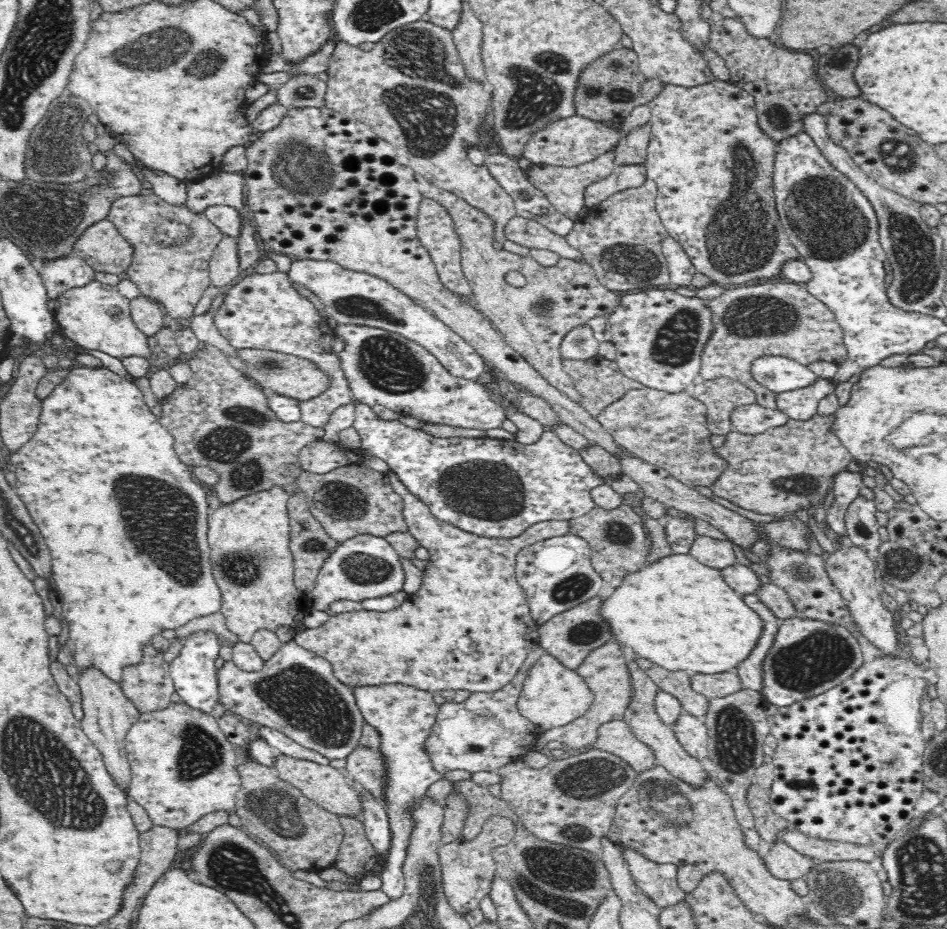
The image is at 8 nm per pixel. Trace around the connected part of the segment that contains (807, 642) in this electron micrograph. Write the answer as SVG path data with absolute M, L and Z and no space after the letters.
M802 619L779 620L771 648L762 662L762 690L768 704L786 707L842 684L864 662L864 654L854 633L846 627Z

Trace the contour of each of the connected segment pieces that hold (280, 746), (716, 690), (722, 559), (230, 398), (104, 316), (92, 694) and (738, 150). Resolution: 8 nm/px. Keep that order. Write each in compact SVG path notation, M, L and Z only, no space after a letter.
M260 726L258 737L264 740L266 744L269 744L277 754L320 763L321 765L328 765L330 762L330 759L322 756L322 754L294 742L294 740L285 736L282 732L268 726Z
M735 669L716 674L692 673L689 677L691 687L707 699L722 698L742 689L740 677Z
M697 536L689 554L696 558L698 562L718 570L736 564L734 546L728 538L716 540L706 536Z
M203 344L186 361L191 366L192 378L164 398L159 398L161 413L158 420L174 437L173 447L180 462L189 468L210 468L218 473L219 480L214 490L221 505L232 504L274 486L285 488L288 494L294 493L297 490L295 481L300 478L302 470L300 450L311 442L330 437L327 429L310 426L301 420L291 423L280 421L268 407L268 399L262 393L262 388L242 373L234 359L224 356L219 348L211 344Z
M99 281L89 282L86 286L68 289L59 299L59 306L54 311L55 322L58 324L60 334L67 336L84 348L101 350L115 357L142 356L150 358L151 345L148 337L138 330L136 323L130 316L129 300L120 295L117 286L102 284Z
M93 664L86 666L86 668L79 668L77 666L77 669L76 682L80 687L82 695L83 717L80 719L82 730L92 741L92 744L97 746L97 749L102 753L104 766L108 773L110 773L112 781L122 789L122 793L126 797L126 809L128 809L135 827L139 832L146 832L146 830L150 830L154 826L154 823L144 808L129 796L132 771L130 763L127 761L125 749L125 736L128 734L130 727L138 722L137 720L140 718L141 713L124 697L119 684L105 676Z
M720 79L705 85L693 86L692 88L663 83L660 92L653 97L647 106L651 111L649 123L651 139L644 165L647 178L652 179L657 186L656 211L658 211L660 220L663 222L669 236L675 238L682 245L686 255L688 255L696 267L696 272L706 274L716 284L726 287L737 286L746 284L750 280L772 278L774 275L780 276L782 267L786 263L804 261L800 253L798 253L798 249L792 244L792 241L786 234L780 222L780 216L776 212L776 203L774 193L772 192L772 168L776 158L777 142L758 126L756 100L749 92L746 92L739 86L720 81Z

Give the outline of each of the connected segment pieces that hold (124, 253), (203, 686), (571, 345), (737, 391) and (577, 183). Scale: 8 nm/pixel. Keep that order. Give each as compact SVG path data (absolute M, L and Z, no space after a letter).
M108 219L88 226L74 243L72 254L83 258L95 272L118 275L132 264L133 247Z
M211 631L194 632L183 640L180 654L169 662L170 676L181 702L186 703L191 709L209 715L219 703L217 668L214 666L214 660L219 657L218 650L221 644L221 637Z
M589 325L577 326L562 339L560 352L563 358L586 360L599 354L599 344Z
M726 377L698 380L689 389L692 397L706 406L710 434L725 436L734 431L730 414L738 406L756 403L754 391L740 381Z
M618 143L612 146L610 150L604 152L604 154L600 154L598 158L586 162L586 164L581 164L580 166L563 167L532 163L532 166L524 168L523 172L524 175L526 175L526 180L532 183L536 189L542 191L554 208L572 219L576 217L580 210L586 205L584 194L586 187L594 185L595 182L606 178L616 167L616 146L618 146Z

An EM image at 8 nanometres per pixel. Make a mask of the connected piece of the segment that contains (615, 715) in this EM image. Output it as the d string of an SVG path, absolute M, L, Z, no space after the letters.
M610 640L592 650L575 670L590 687L592 704L582 716L564 724L565 726L539 731L537 738L532 740L532 746L535 746L538 751L546 751L546 745L554 740L561 742L566 747L569 746L572 750L583 751L598 739L597 731L602 724L622 720L622 714L624 714L624 710L630 702L630 696L632 696L632 685L630 685L630 673L618 641Z

